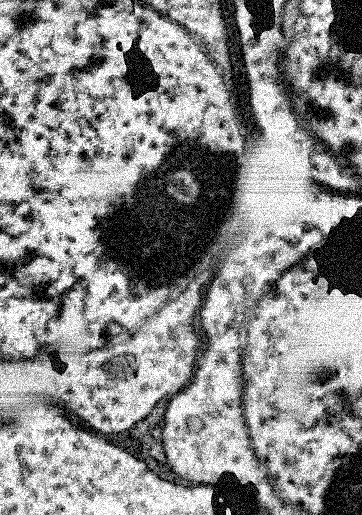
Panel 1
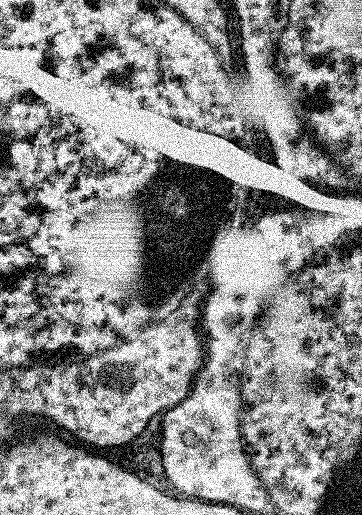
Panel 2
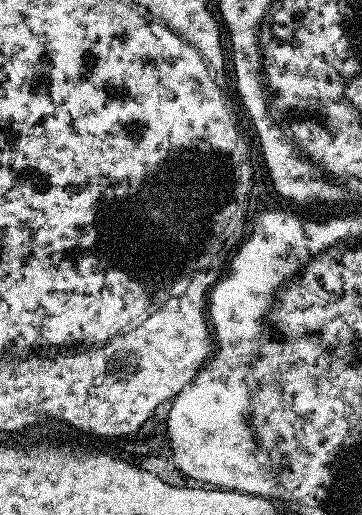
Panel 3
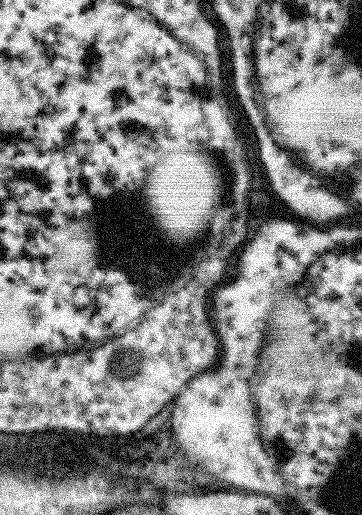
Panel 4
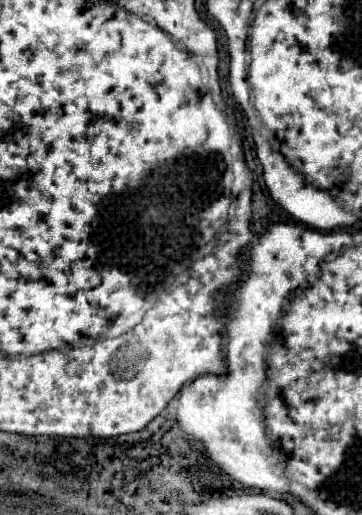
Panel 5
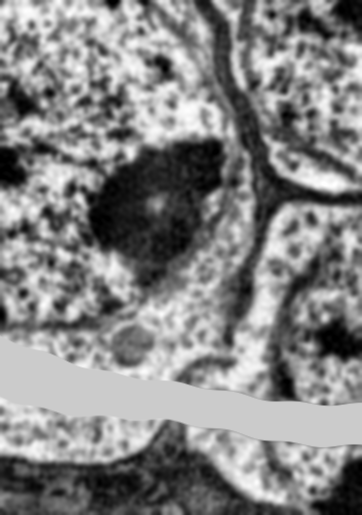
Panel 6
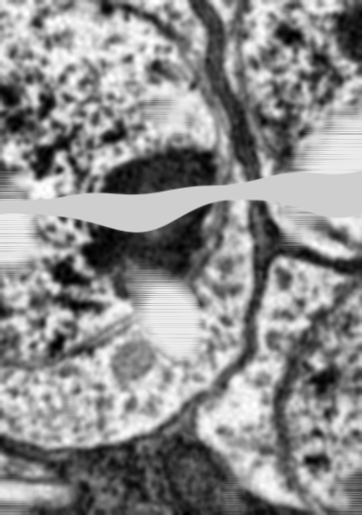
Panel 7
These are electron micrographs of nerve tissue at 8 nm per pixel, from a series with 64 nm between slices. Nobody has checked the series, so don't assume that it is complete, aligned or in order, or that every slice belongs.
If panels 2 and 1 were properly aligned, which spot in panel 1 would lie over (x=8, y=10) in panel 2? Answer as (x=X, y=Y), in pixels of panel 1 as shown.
(x=6, y=16)

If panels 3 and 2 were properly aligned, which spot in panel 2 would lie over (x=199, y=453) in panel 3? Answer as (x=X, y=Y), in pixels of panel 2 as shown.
(x=194, y=467)

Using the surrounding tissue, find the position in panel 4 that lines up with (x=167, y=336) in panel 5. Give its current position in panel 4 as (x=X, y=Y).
(x=167, y=336)

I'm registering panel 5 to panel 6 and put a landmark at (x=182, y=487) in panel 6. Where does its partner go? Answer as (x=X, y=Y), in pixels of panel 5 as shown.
(x=186, y=464)

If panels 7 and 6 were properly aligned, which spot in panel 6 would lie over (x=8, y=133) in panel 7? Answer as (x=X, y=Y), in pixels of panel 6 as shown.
(x=12, y=117)

